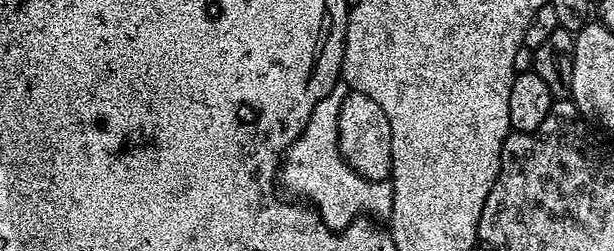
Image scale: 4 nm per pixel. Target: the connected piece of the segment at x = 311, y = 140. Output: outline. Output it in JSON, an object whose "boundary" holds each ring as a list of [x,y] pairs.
{"boundary":[[[339,83],[316,103],[312,115],[306,120],[304,131],[290,144],[280,166],[280,185],[290,193],[300,193],[310,199],[309,204],[322,216],[327,227],[335,231],[345,230],[357,217],[371,213],[374,217],[389,218],[392,211],[394,186],[389,180],[373,181],[360,176],[342,158],[338,146],[337,123],[340,107],[344,103],[348,89]]]}

